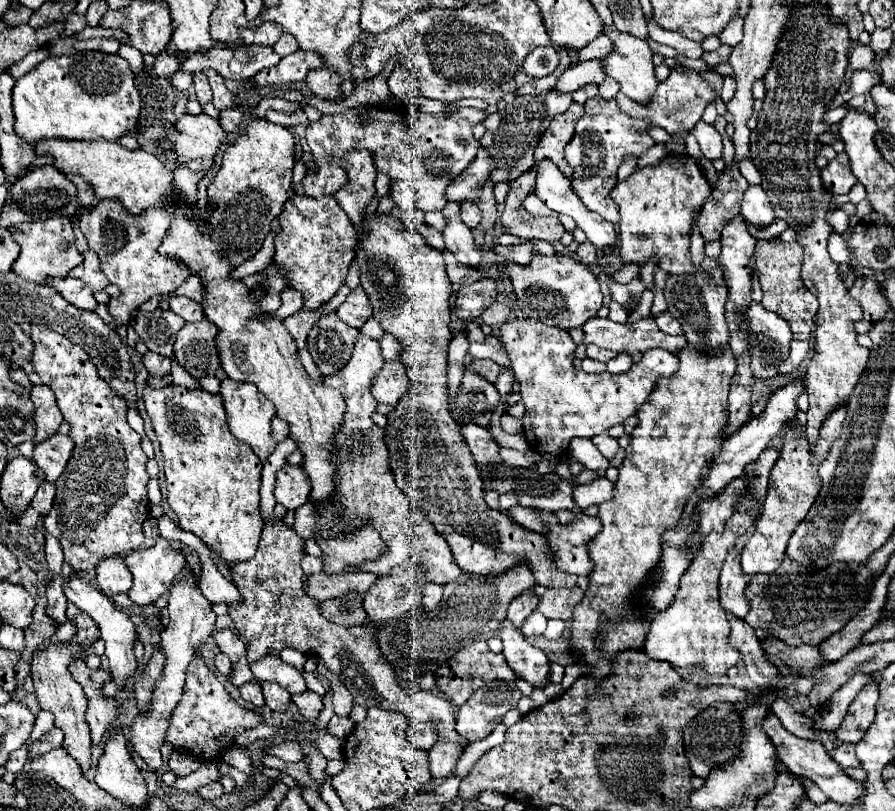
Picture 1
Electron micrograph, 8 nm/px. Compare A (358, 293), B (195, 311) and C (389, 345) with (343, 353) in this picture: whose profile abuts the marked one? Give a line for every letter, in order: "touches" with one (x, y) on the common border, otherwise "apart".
A: touches (345, 322)
B: apart
C: apart

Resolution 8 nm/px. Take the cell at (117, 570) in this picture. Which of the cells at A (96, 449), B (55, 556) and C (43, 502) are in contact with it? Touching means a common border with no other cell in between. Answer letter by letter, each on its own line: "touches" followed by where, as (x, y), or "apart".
A: touches (105, 559)
B: apart
C: apart

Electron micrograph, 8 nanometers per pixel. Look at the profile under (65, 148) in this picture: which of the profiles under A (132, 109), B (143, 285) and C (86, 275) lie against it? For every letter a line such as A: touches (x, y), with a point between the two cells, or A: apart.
A: touches (76, 139)
B: touches (126, 209)
C: apart

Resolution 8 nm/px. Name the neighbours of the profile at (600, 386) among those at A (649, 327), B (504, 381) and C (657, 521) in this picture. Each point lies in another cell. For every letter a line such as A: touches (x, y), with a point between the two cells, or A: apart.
A: touches (660, 347)
B: touches (512, 374)
C: touches (659, 380)

